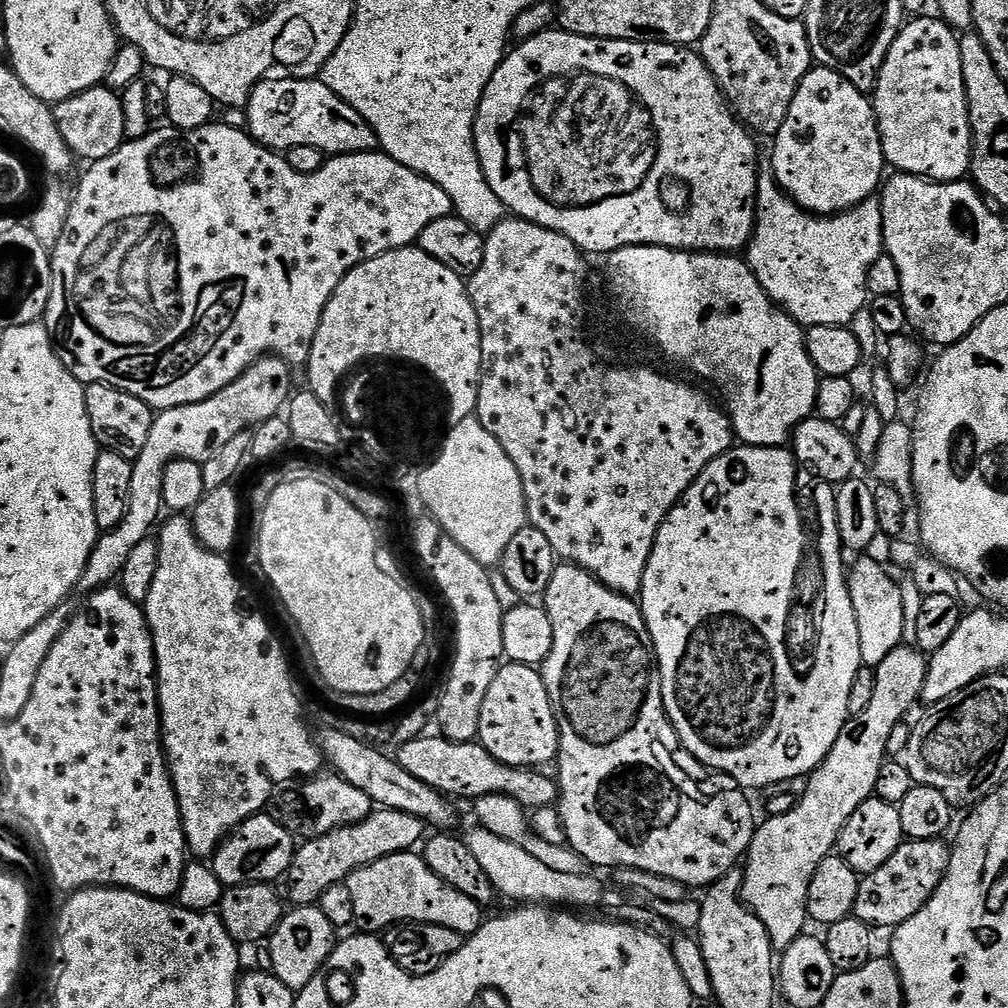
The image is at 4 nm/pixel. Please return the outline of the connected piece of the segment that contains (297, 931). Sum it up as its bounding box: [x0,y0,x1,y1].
[270,906,334,990]

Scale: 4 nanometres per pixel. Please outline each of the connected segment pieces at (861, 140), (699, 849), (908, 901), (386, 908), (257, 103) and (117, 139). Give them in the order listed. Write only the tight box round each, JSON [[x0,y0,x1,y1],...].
[[771,66,886,216],[542,562,758,890],[852,839,949,930],[346,850,482,938],[246,78,377,154],[54,86,126,162]]

